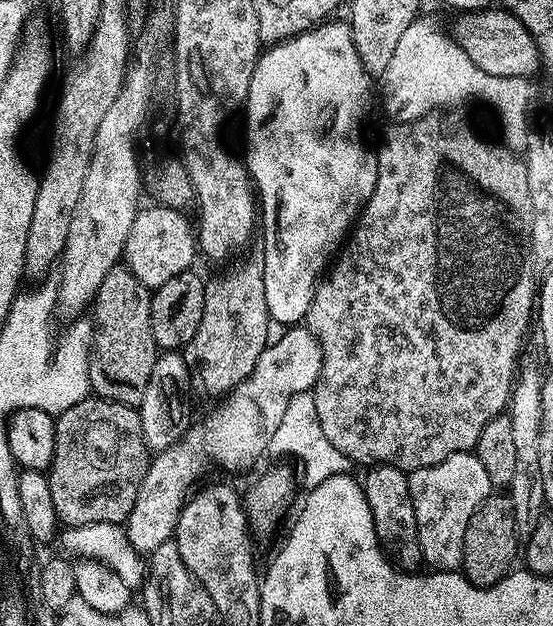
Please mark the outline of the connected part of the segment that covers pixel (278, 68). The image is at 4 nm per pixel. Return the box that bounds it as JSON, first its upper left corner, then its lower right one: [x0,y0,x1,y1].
[243,22,377,325]

